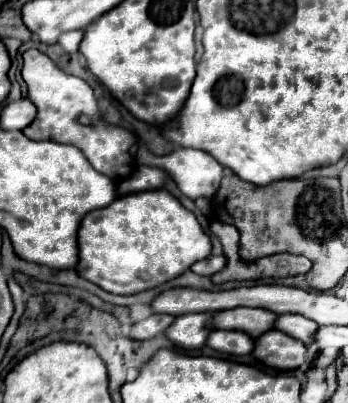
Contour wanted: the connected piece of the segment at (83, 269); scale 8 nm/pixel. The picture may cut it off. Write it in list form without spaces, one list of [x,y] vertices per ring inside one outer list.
[[[147,190],[147,192],[127,194],[115,198],[109,206],[101,210],[85,214],[79,224],[77,242],[79,242],[79,262],[75,270],[79,272],[81,278],[97,284],[99,288],[111,294],[137,294],[143,290],[157,288],[177,278],[179,274],[189,270],[191,264],[211,254],[209,236],[201,230],[195,214],[183,208],[183,204],[167,190]]]

